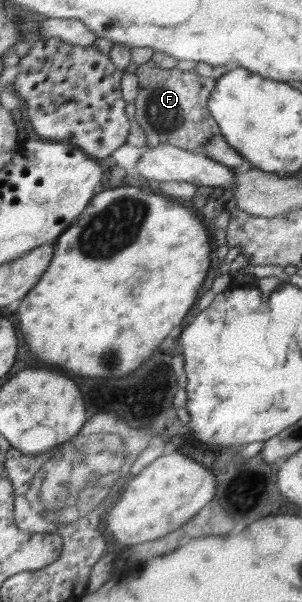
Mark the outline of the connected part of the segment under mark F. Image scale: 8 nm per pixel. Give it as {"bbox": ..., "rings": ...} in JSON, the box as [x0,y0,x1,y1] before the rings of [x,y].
{"bbox":[133,59,220,152],"rings":[[[150,59],[148,62],[139,66],[134,72],[138,82],[138,94],[133,100],[136,111],[135,116],[138,125],[144,131],[147,140],[147,146],[160,146],[161,144],[168,144],[177,146],[177,148],[199,152],[202,146],[209,141],[215,134],[220,135],[219,126],[212,118],[207,107],[207,98],[216,86],[216,80],[200,76],[195,69],[190,71],[182,71],[176,67],[171,69],[162,68]]]}

